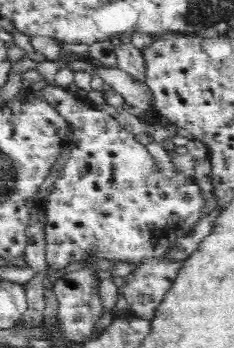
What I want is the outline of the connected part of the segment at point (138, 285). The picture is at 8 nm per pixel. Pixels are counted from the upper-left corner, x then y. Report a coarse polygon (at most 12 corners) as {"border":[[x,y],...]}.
{"border":[[67,88],[22,89],[67,121],[45,214],[47,263],[132,264],[151,320],[208,215],[111,114]]}

